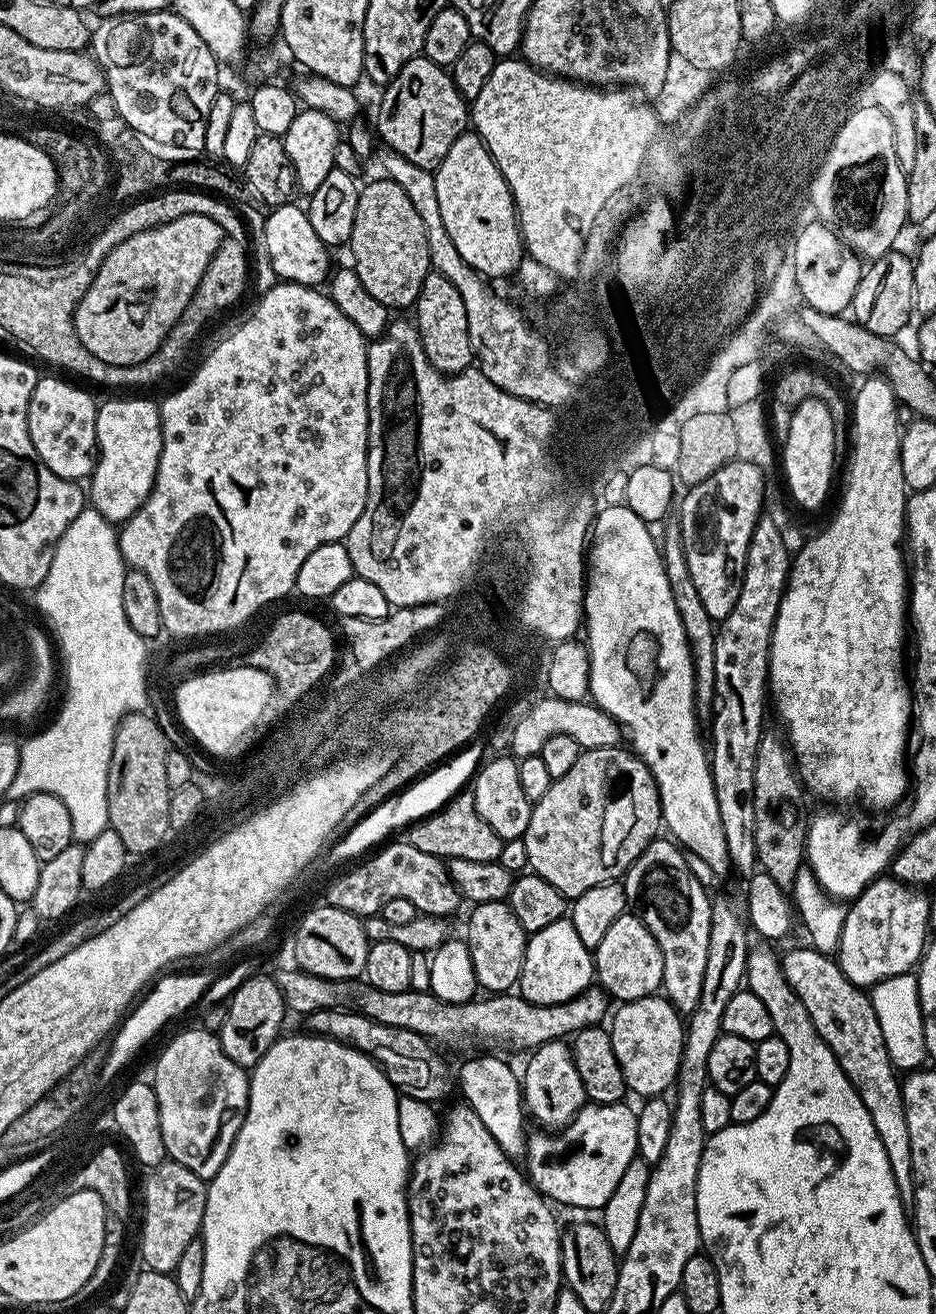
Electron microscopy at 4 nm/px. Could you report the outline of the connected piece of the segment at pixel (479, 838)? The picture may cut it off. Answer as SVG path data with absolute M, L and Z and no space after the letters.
M470 790L457 792L437 812L415 821L406 835L410 846L422 850L422 854L434 854L445 862L454 858L467 858L469 862L497 862L504 845L504 839L494 834L486 818L478 814L478 806L474 806L474 794Z

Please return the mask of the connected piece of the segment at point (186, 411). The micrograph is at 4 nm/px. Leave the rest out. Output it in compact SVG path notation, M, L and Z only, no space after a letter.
M278 282L268 292L263 293L259 297L260 301L256 304L256 309L229 334L225 340L220 340L208 352L208 357L201 362L196 368L196 373L181 386L177 392L172 392L163 401L159 401L160 409L160 425L162 426L162 454L158 462L158 470L156 471L156 481L152 487L152 495L144 501L144 505L135 512L130 519L123 521L122 527L119 529L120 537L120 553L124 555L124 563L128 568L137 568L142 570L142 574L146 574L146 578L150 578L150 582L154 586L154 591L158 593L158 610L162 614L162 622L164 623L164 632L167 635L177 636L180 640L192 640L195 636L206 636L202 638L212 638L215 632L232 632L235 628L240 628L259 608L264 608L267 604L272 604L275 600L280 600L289 591L295 589L296 579L298 578L298 570L302 566L302 562L306 562L306 558L314 551L318 550L318 546L323 544L334 544L343 541L347 537L348 532L354 526L354 522L358 522L358 518L362 514L362 510L366 506L366 494L368 493L368 346L369 341L359 332L354 322L342 314L342 310L335 305L335 302L328 294L316 286L306 284L293 284L291 282Z

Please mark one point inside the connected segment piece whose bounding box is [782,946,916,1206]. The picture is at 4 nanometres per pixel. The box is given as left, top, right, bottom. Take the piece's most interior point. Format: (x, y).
(843, 1014)

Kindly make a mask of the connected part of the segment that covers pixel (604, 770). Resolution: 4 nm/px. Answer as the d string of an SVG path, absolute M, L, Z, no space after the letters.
M617 746L581 751L572 769L562 774L562 778L553 780L550 790L533 803L530 826L526 826L522 839L528 855L528 868L535 875L546 878L546 882L565 898L575 898L599 884L619 881L642 850L646 850L661 832L660 795L650 770L635 752Z

